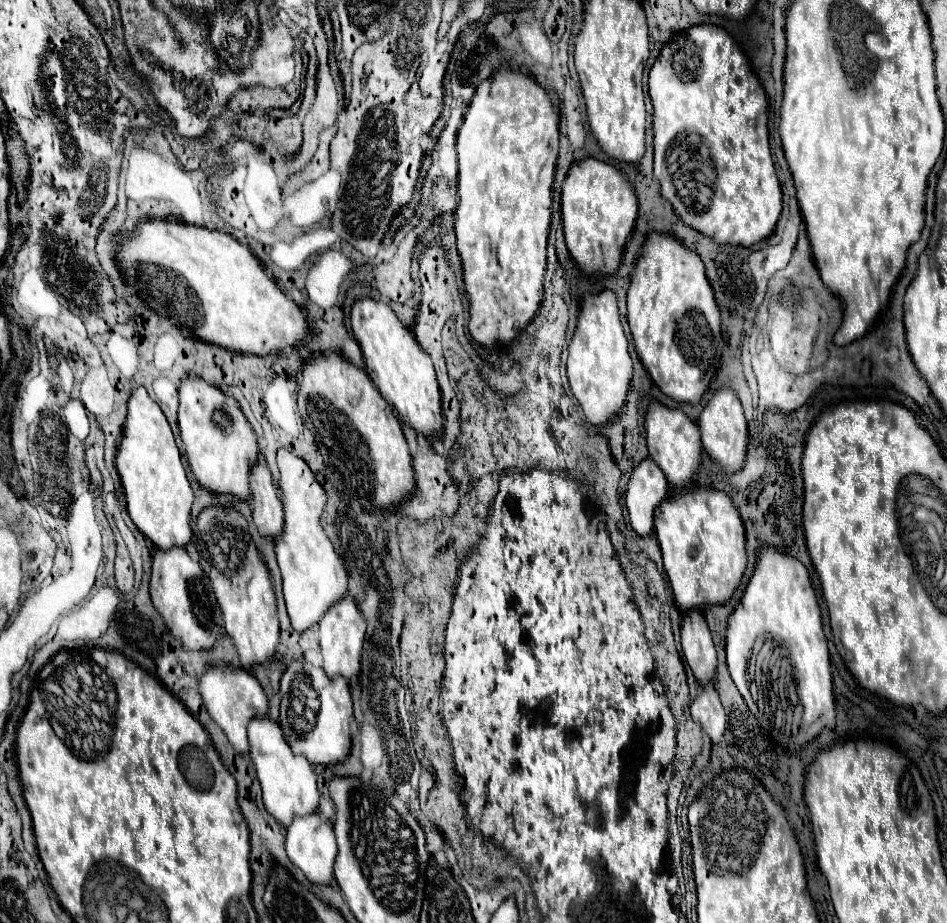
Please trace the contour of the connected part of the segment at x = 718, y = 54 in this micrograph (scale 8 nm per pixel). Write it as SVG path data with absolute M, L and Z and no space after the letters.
M689 27L661 49L659 59L649 71L649 95L653 99L655 177L661 181L663 197L673 205L683 223L713 241L743 247L769 237L783 209L781 185L769 147L769 103L739 45L721 29Z

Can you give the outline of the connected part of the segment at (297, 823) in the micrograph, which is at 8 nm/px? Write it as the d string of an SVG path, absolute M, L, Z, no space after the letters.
M307 813L293 817L293 823L287 827L287 855L297 865L311 883L331 883L333 879L333 863L337 857L337 841L333 835L333 827L319 817L319 813Z

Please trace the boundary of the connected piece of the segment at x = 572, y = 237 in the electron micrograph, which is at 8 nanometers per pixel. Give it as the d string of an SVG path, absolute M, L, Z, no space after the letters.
M595 157L575 161L569 167L561 191L563 231L571 257L585 273L607 275L617 269L637 219L637 205L633 185L621 169L601 163Z

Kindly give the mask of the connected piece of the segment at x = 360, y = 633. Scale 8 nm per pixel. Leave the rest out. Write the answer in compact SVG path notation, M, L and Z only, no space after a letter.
M351 593L341 597L337 605L331 605L329 611L319 621L319 633L321 633L321 653L323 653L323 669L329 677L343 675L351 679L359 673L359 661L361 661L361 649L365 639L365 619L353 599Z

